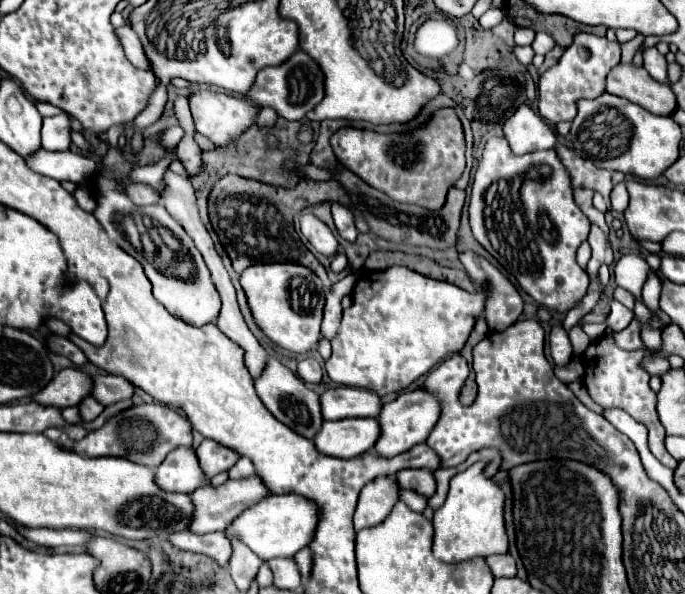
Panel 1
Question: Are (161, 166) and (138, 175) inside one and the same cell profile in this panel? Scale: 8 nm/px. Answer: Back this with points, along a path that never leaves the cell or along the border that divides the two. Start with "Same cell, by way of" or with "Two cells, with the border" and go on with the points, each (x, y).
Same cell, by way of (149, 173)

